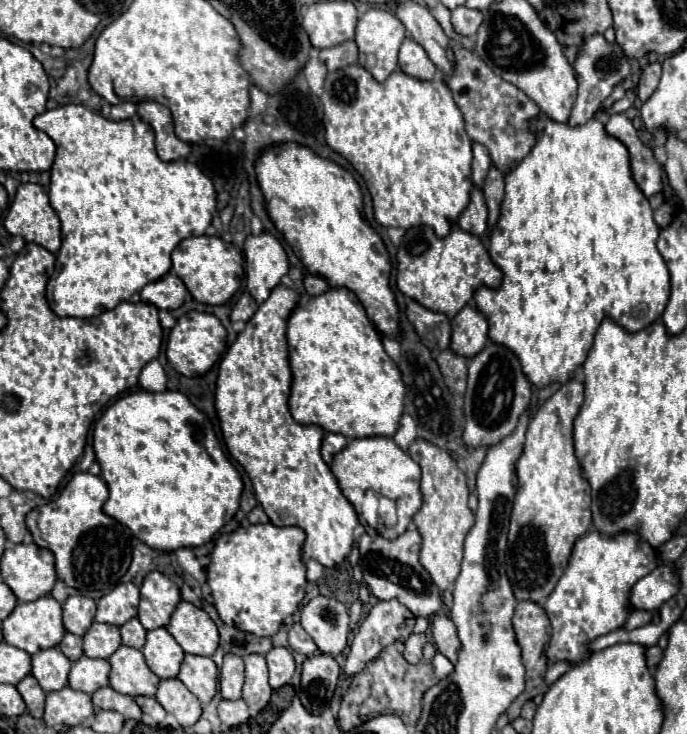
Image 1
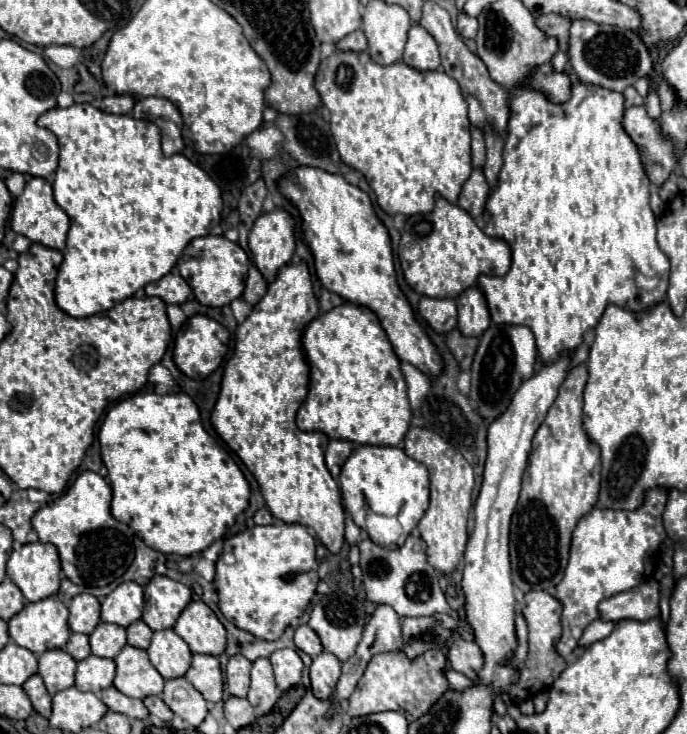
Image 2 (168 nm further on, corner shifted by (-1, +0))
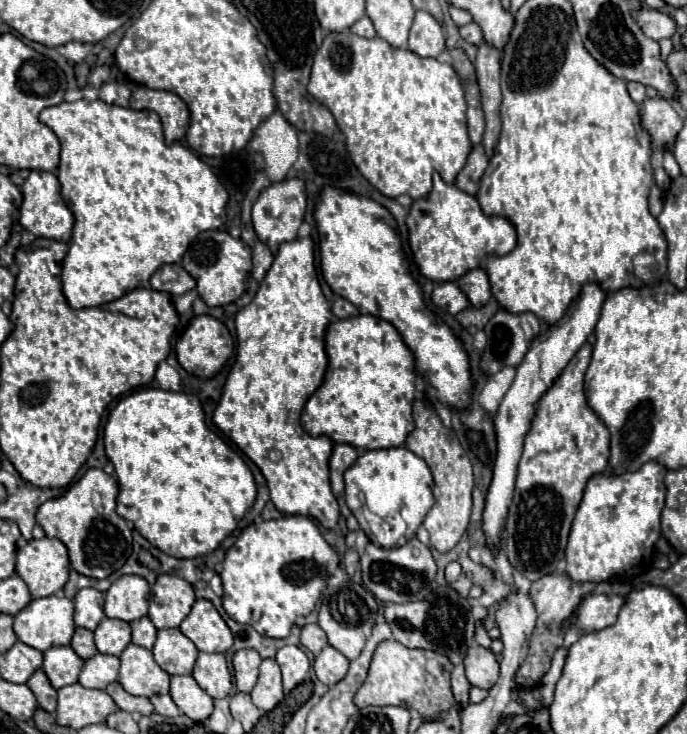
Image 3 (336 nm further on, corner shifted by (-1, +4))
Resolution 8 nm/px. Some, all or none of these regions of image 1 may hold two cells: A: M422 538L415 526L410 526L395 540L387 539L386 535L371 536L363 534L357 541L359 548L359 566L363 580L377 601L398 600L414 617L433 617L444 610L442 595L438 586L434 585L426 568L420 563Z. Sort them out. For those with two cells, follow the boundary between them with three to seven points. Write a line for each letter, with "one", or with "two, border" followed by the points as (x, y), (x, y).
A: one

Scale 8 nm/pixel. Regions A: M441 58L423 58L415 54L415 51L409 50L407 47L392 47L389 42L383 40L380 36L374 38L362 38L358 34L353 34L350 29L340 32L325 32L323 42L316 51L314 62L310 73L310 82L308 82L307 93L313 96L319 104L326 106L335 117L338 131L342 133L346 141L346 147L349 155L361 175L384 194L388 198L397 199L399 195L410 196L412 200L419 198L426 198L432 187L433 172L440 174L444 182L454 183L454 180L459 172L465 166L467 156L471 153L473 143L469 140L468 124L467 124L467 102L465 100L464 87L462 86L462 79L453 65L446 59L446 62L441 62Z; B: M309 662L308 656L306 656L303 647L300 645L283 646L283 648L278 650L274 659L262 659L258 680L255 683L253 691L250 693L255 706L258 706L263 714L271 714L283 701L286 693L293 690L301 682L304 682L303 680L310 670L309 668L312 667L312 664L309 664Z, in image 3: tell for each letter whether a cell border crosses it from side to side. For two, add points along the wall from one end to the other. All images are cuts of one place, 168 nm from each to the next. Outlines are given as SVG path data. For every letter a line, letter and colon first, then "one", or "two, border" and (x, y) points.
A: one
B: two, border (274, 658), (281, 672), (281, 685), (285, 693)

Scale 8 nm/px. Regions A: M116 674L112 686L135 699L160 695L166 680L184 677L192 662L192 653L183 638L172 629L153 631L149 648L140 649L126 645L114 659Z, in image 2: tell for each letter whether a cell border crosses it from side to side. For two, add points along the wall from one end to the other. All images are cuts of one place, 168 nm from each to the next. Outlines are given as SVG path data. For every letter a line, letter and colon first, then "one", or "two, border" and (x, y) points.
A: two, border (146, 649), (145, 651), (150, 663), (165, 681)

